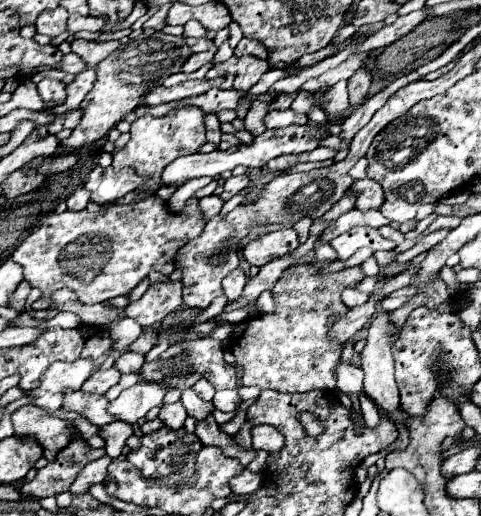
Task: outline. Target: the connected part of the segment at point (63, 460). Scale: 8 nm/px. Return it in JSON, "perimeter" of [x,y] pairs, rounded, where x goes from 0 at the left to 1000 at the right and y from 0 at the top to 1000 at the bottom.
{"perimeter":[[[152,849],[152,857],[123,876],[114,895],[102,895],[94,907],[77,911],[77,922],[64,934],[44,938],[44,957],[85,969],[139,953],[173,903],[210,884],[218,884],[214,868],[198,872],[181,864],[168,849]]]}

